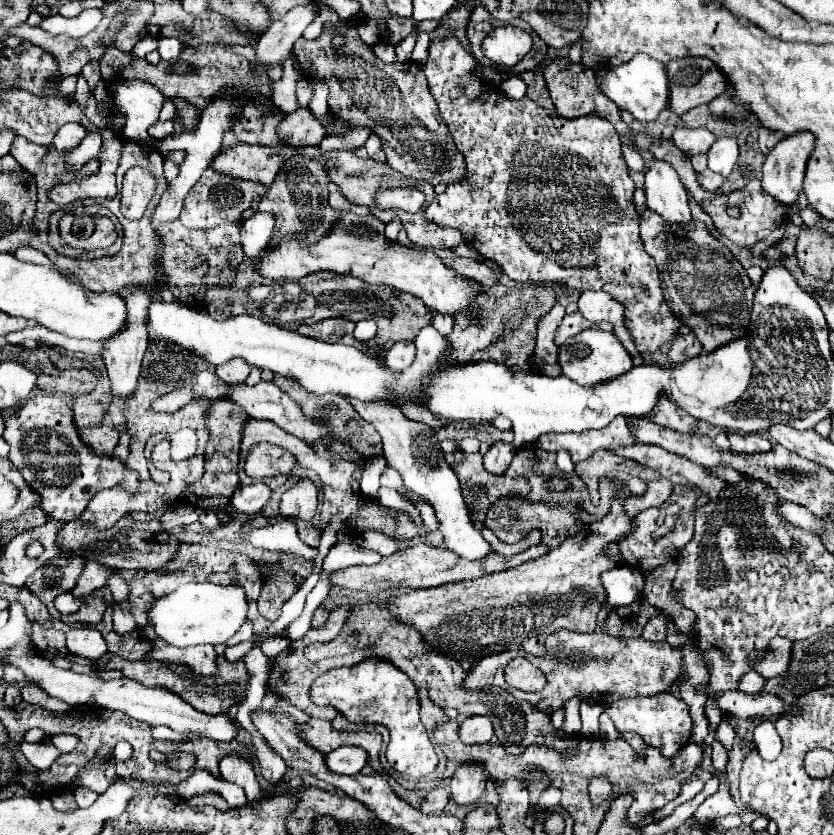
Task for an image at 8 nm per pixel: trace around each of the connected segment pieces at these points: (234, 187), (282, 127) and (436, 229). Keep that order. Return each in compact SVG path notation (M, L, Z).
M206 169L200 181L192 187L192 193L188 193L186 197L180 221L188 229L212 229L222 223L242 223L258 211L258 203L266 191L268 187L256 181L240 181L236 177L228 177L212 169Z
M300 107L294 113L288 113L278 123L276 133L282 141L286 141L292 147L318 145L326 137L326 129L312 117L312 113L306 107Z
M408 215L406 221L402 223L406 227L406 235L410 237L410 241L422 249L450 249L464 241L458 229L443 228L434 223L428 223L422 219L422 215Z

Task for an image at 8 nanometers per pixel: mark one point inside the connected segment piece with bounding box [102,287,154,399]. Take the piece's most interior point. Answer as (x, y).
(123, 353)

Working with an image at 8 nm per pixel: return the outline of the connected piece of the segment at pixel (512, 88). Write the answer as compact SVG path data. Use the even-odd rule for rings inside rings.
M508 77L498 85L500 93L508 99L522 99L526 95L526 83L520 77Z

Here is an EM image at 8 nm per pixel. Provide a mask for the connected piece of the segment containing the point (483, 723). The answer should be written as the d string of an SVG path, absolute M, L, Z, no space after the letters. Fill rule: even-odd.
M482 715L468 717L460 725L460 739L468 745L488 743L492 737L494 737L494 729L492 729L492 723L488 717L482 717Z

